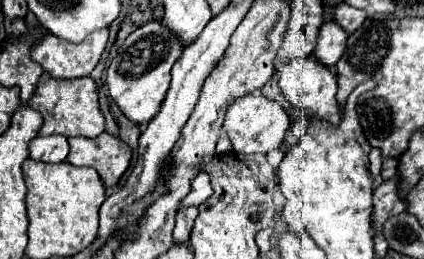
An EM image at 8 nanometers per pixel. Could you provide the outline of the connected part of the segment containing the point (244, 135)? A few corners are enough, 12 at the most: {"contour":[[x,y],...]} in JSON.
{"contour":[[262,94],[236,98],[224,130],[242,154],[280,148],[290,116]]}

